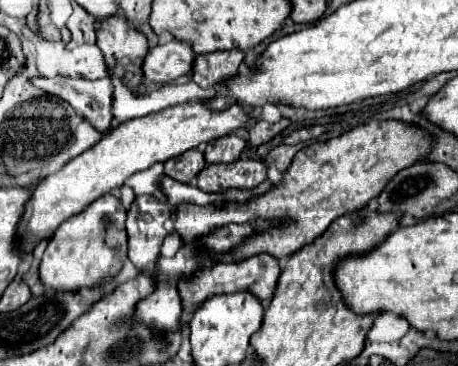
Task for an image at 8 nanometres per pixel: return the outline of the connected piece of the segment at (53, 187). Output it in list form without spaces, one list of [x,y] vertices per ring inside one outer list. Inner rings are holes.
[[[194,99],[182,105],[168,107],[154,115],[130,119],[116,129],[108,131],[100,143],[90,147],[88,151],[80,153],[72,161],[68,161],[58,173],[42,179],[34,189],[30,201],[26,203],[26,215],[20,221],[20,247],[24,251],[32,251],[42,239],[50,237],[60,223],[84,211],[92,201],[102,197],[104,193],[112,191],[114,187],[122,187],[124,181],[158,161],[172,159],[182,155],[188,149],[194,149],[202,143],[218,139],[226,133],[232,133],[248,123],[246,107],[232,107],[228,111],[208,111],[204,107],[204,99]],[[26,223],[32,223],[30,231],[26,231]]]

